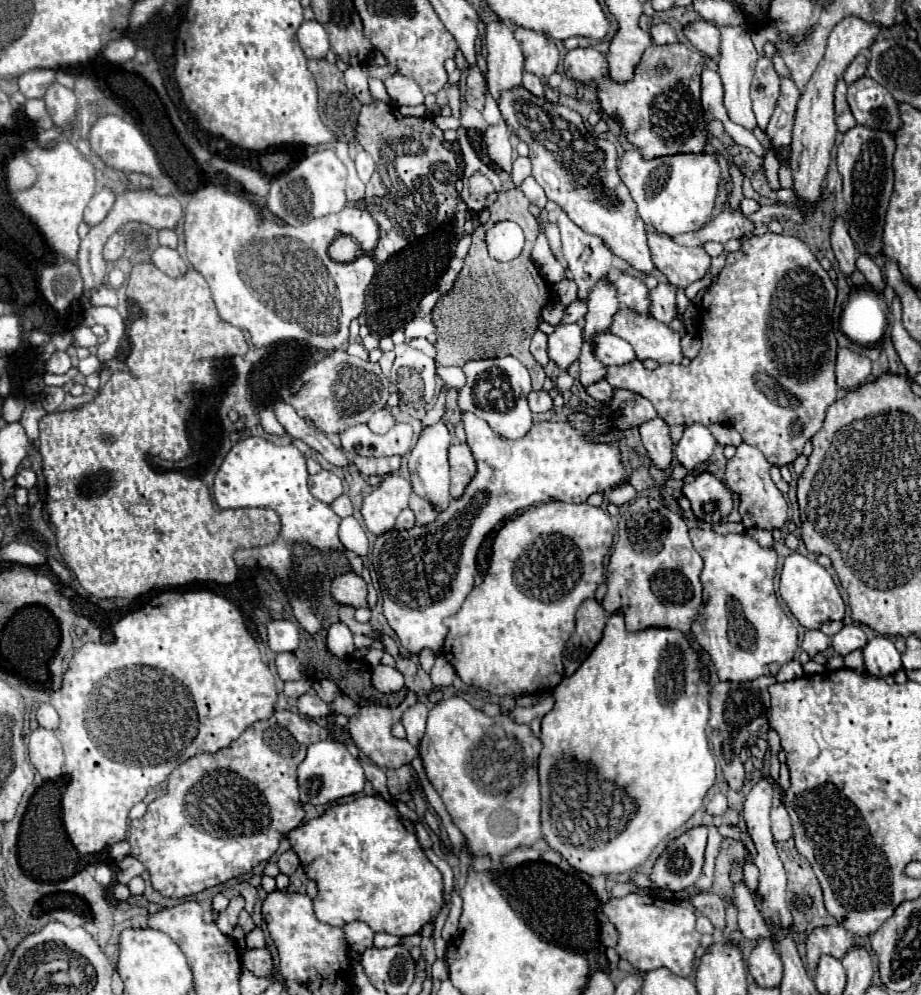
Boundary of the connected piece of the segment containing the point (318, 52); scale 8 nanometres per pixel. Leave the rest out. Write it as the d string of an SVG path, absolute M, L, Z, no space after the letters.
M306 21L298 29L298 41L308 59L324 59L330 43L328 43L328 33L318 21Z

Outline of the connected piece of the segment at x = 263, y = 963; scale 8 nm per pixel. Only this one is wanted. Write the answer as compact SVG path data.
M248 949L242 955L242 965L258 977L272 977L274 975L274 961L268 949Z

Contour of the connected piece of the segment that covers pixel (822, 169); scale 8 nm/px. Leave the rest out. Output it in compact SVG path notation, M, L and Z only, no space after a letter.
M856 15L844 17L836 27L830 31L826 53L822 57L822 65L818 65L816 73L806 85L806 91L802 91L798 109L796 109L796 121L792 129L792 143L790 143L790 165L794 171L794 189L802 203L816 205L822 197L822 187L828 171L830 161L830 149L834 147L836 139L836 123L834 123L834 87L836 81L842 77L850 61L862 51L868 49L874 39L880 35L882 27L878 23L864 23L864 19L856 19Z

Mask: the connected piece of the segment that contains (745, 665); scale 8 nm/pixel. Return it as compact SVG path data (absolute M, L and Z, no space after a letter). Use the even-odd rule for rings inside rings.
M692 529L690 539L704 559L704 569L700 575L702 581L702 609L696 621L692 623L692 633L698 639L698 645L708 653L716 675L720 681L752 681L762 675L776 675L782 665L792 661L798 647L798 633L790 617L780 607L774 595L774 571L776 571L776 551L760 547L752 537L728 533L718 535L714 531Z

